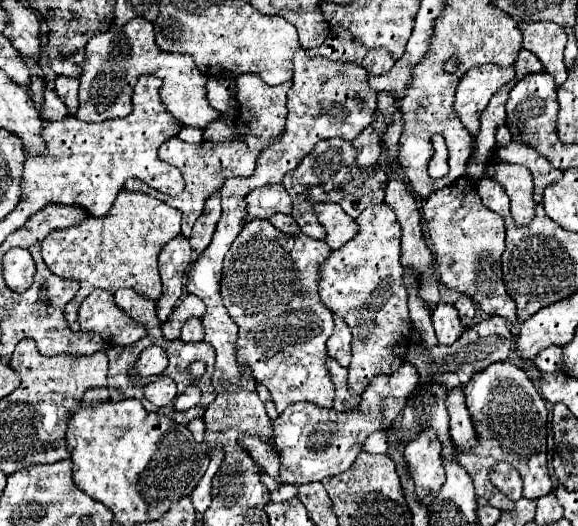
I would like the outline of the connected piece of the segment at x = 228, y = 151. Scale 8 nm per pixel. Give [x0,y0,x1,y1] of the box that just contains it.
[155,74,291,238]

